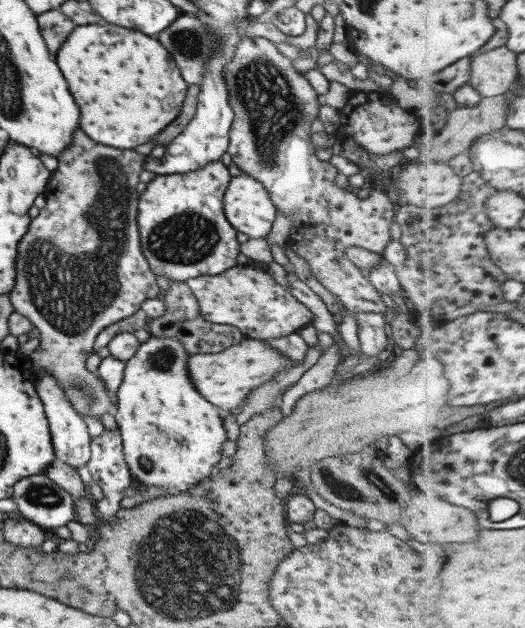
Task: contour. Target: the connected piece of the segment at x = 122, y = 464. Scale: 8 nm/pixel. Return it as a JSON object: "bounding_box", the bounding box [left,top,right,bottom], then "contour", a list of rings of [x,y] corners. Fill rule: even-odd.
{"bounding_box":[86,430,134,522],"contour":[[[105,430],[101,436],[93,437],[90,443],[90,452],[91,456],[86,468],[92,474],[91,479],[97,482],[104,494],[103,498],[98,500],[95,505],[97,513],[101,520],[115,522],[117,511],[120,509],[119,502],[124,497],[123,492],[125,492],[125,488],[132,487],[131,483],[134,480],[134,476],[123,458],[123,444],[119,430]]]}

